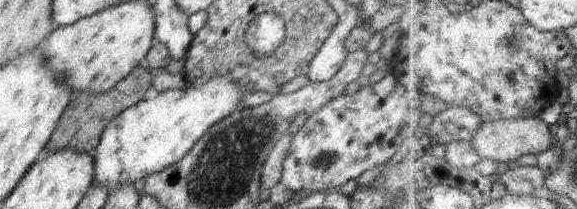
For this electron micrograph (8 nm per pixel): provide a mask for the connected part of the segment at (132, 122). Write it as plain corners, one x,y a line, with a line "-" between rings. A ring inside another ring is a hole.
228,76
213,78
198,87
188,83
184,89
153,92
110,121
96,149
90,152
94,157
93,183
113,192
122,185
134,184
148,175
164,171
169,165
180,161
214,123
243,109
242,99
246,94
242,87
228,81

